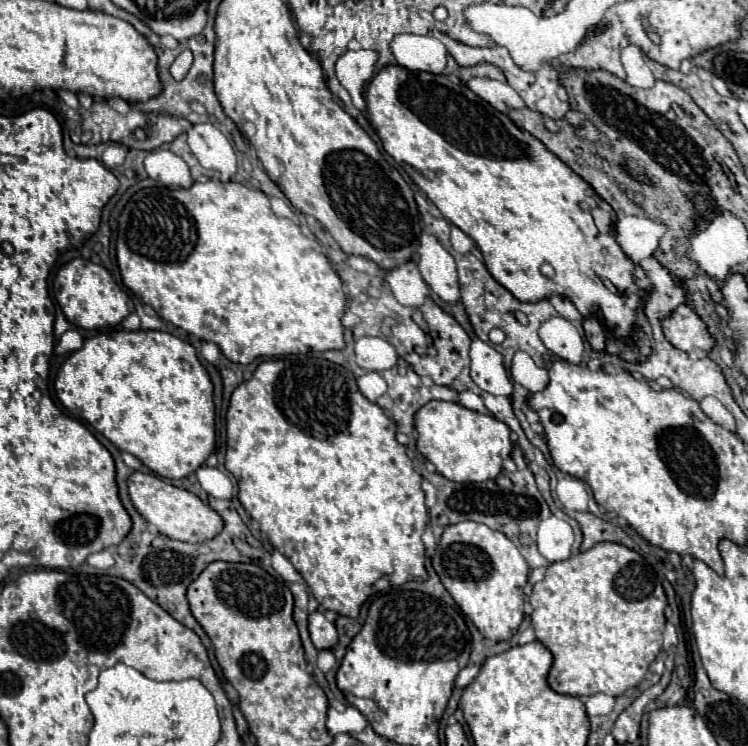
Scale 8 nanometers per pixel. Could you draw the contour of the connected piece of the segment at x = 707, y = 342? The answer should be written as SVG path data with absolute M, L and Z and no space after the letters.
M686 304L672 310L668 318L662 318L660 326L664 330L664 336L670 340L670 344L676 346L678 350L690 352L696 346L708 352L714 346L714 338L710 336L706 324Z

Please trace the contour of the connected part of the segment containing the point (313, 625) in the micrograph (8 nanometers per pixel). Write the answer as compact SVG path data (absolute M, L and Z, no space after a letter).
M316 610L308 616L308 630L310 630L312 644L318 650L330 650L338 644L338 634L336 634L334 622L326 620L326 616L320 610Z

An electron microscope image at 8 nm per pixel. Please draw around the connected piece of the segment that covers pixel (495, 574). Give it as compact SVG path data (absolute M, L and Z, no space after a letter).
M470 520L446 526L432 556L432 566L454 602L484 638L500 642L516 634L524 618L522 588L528 582L528 564L502 532Z

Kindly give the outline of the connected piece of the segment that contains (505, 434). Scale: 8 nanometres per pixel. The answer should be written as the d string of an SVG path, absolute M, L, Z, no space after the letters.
M428 402L414 414L414 428L418 432L416 450L436 466L436 472L452 482L484 482L496 478L502 472L502 460L512 452L510 428L490 414L478 414L456 402Z

